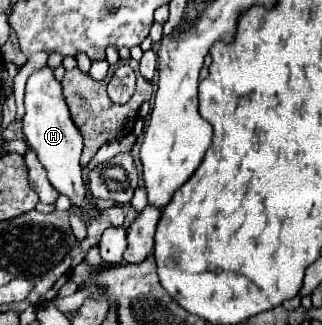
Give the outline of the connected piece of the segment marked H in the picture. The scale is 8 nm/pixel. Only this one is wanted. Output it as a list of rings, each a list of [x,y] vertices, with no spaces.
[[[45,67],[41,71],[35,71],[25,87],[25,117],[23,117],[23,133],[25,141],[31,145],[31,149],[37,153],[41,165],[49,173],[51,185],[71,199],[71,205],[77,207],[85,219],[97,219],[99,207],[87,199],[87,187],[81,175],[81,133],[77,133],[77,127],[73,125],[69,117],[69,109],[61,95],[61,83],[53,77],[53,69]]]

